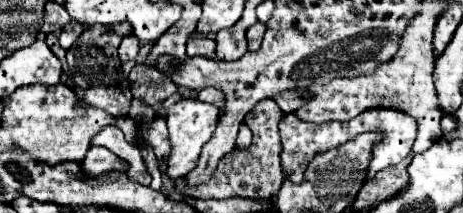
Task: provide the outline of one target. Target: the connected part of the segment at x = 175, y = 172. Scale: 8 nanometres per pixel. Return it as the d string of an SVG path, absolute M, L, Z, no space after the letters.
M196 99L181 100L169 110L167 126L169 126L169 140L171 140L171 156L167 165L167 174L171 180L183 178L187 172L191 172L197 164L197 158L201 154L201 146L213 136L219 120L221 110L213 104L198 101Z

